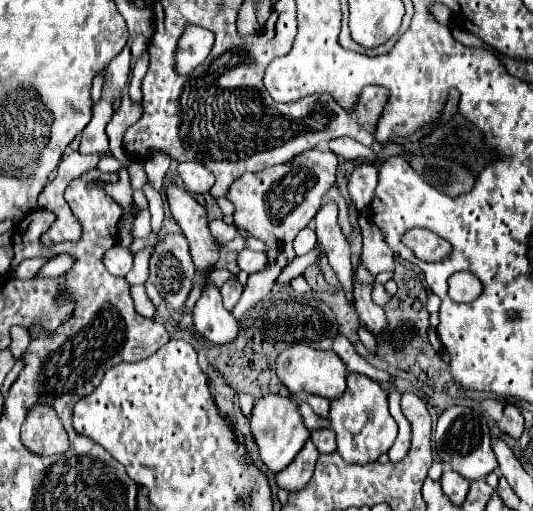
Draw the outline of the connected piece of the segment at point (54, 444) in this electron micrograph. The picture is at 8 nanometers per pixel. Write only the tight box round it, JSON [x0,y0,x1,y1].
[21,403,69,455]

